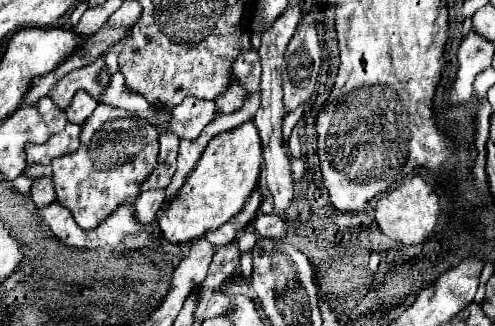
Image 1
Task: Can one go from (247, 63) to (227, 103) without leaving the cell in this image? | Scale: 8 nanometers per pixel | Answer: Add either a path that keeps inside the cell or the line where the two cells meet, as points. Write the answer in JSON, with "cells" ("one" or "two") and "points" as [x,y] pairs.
{"cells":"two","points":[[232,76],[241,84],[241,87],[245,90],[246,100]]}

